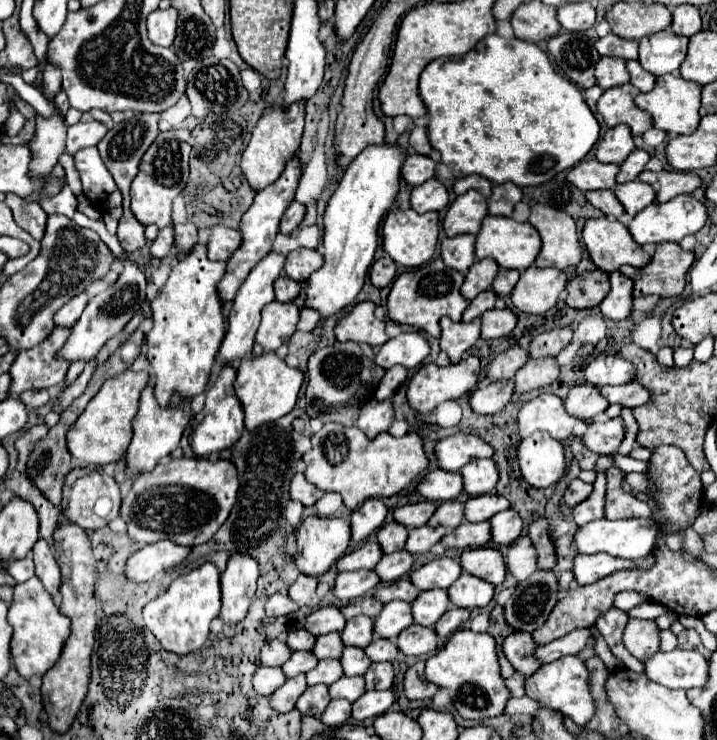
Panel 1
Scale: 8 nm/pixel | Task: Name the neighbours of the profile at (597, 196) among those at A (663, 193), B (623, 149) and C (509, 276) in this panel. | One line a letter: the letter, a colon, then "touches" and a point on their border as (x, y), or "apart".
A: apart
B: apart
C: apart

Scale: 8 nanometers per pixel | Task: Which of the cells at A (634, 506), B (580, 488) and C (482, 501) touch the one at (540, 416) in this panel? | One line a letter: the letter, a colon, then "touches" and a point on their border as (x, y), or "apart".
A: apart
B: apart
C: apart

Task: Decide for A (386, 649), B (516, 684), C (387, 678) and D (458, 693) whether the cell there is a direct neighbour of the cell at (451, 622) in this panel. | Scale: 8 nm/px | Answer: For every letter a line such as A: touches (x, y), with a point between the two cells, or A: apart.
A: apart
B: apart
C: apart
D: touches (453, 633)

